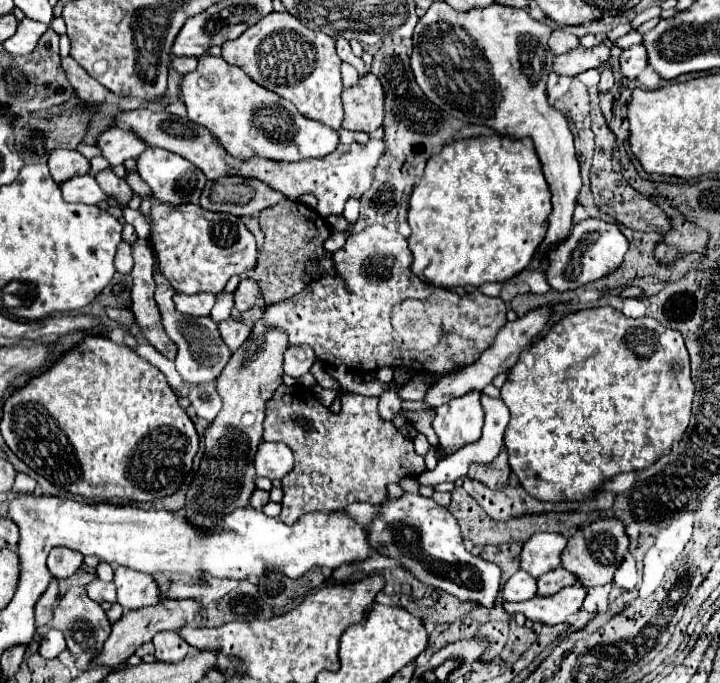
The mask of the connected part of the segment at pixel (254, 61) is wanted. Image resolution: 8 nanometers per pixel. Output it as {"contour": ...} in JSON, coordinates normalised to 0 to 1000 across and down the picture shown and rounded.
{"contour":[[[374,19],[335,54],[313,60],[307,72],[307,83],[315,92],[329,95],[354,122],[404,148],[418,168],[440,174],[460,189],[474,189],[474,86],[457,51],[426,42],[404,19]]]}

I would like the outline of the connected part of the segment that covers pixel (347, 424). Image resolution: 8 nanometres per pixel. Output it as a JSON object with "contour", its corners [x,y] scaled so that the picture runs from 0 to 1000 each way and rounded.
{"contour":[[[390,564],[382,578],[371,587],[371,613],[368,613],[368,646],[390,646],[404,654],[410,666],[410,684],[390,701],[393,734],[388,760],[396,766],[413,763],[413,757],[435,748],[463,751],[493,734],[529,739],[538,728],[538,710],[554,707],[560,698],[582,695],[590,690],[588,672],[576,663],[574,646],[563,643],[543,616],[532,616],[524,605],[524,581],[504,581],[482,575],[476,578],[476,596],[471,605],[460,605],[446,593],[438,578],[418,564],[396,567]]]}

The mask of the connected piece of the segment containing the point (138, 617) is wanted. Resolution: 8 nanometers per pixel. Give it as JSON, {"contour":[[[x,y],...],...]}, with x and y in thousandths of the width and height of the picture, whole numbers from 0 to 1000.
{"contour":[[[229,877],[215,889],[201,889],[201,892],[174,898],[163,912],[154,915],[154,930],[146,939],[146,950],[140,950],[140,956],[135,959],[135,971],[149,974],[149,977],[168,974],[176,962],[182,962],[188,956],[188,950],[193,944],[210,939],[218,927],[224,927],[224,924],[249,924],[251,918],[265,912],[268,900],[276,889],[279,889],[276,880],[271,880],[271,877],[254,877],[254,880]]]}

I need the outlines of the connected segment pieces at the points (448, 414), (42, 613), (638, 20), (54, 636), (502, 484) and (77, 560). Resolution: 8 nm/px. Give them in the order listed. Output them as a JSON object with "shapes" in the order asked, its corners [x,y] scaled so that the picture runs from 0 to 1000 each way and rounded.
{"shapes":[[[[646,575],[604,599],[607,611],[601,616],[601,628],[610,640],[610,657],[618,666],[640,657],[649,649],[660,649],[668,640],[671,625],[671,596],[668,575]]],[[[74,851],[68,859],[65,859],[65,868],[60,868],[49,886],[49,906],[51,906],[51,921],[65,915],[68,906],[71,906],[71,892],[79,880],[79,871],[82,871],[82,859],[79,854]]],[[[901,10],[899,16],[888,19],[888,22],[879,28],[879,42],[885,42],[893,31],[901,31],[901,28],[907,28],[907,25],[915,25],[915,22],[918,22],[918,10]]],[[[79,921],[65,924],[65,930],[60,933],[57,944],[54,944],[54,959],[63,965],[76,965],[85,953],[90,953],[90,936],[88,927]]],[[[701,654],[696,657],[696,663],[682,678],[676,678],[676,681],[665,681],[665,678],[654,681],[649,698],[676,710],[685,719],[699,719],[707,710],[707,701],[710,701],[710,687],[704,681]]],[[[74,801],[65,830],[76,845],[99,845],[115,827],[115,813],[96,801]]]]}

